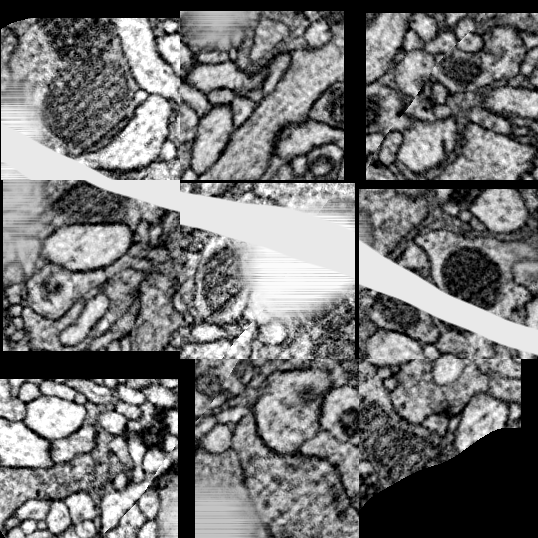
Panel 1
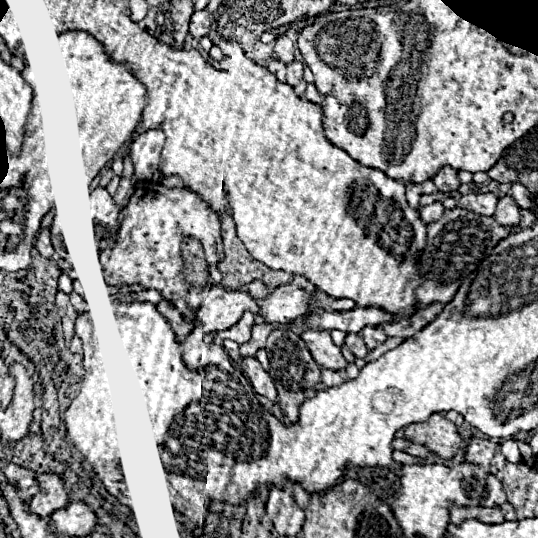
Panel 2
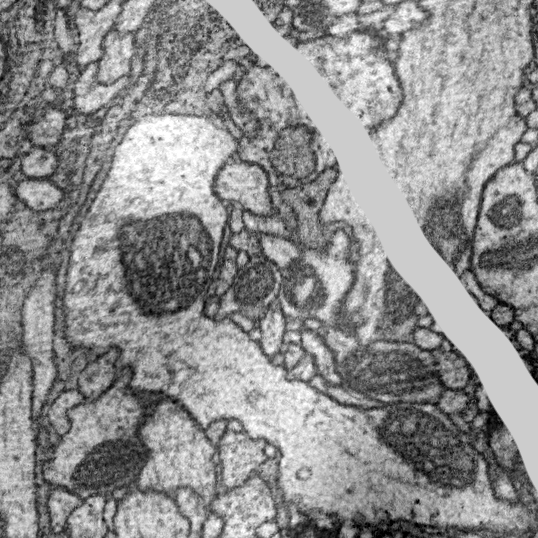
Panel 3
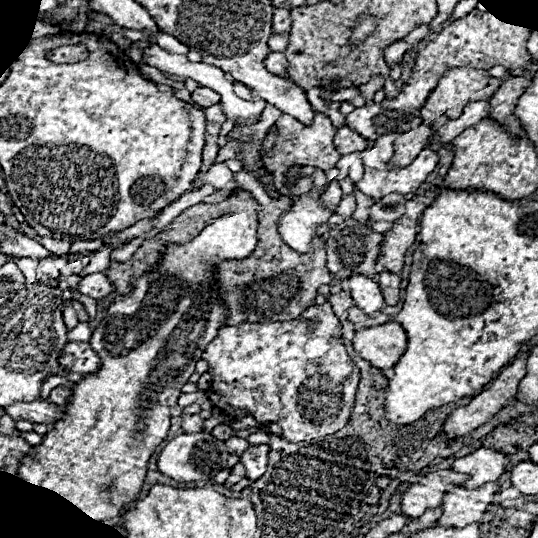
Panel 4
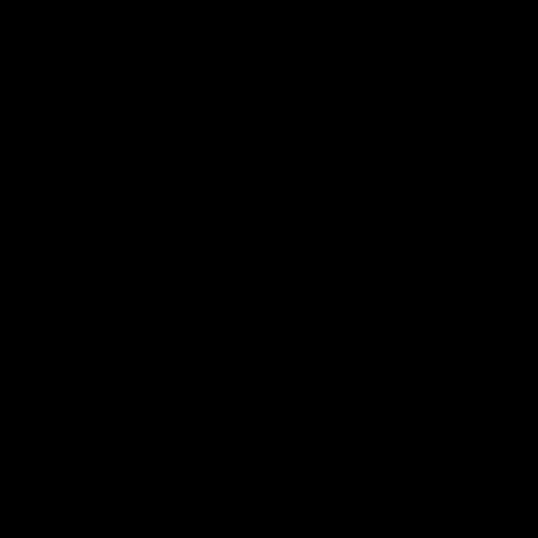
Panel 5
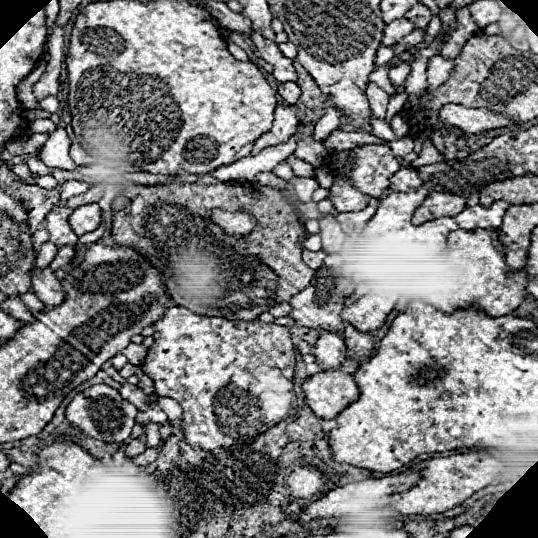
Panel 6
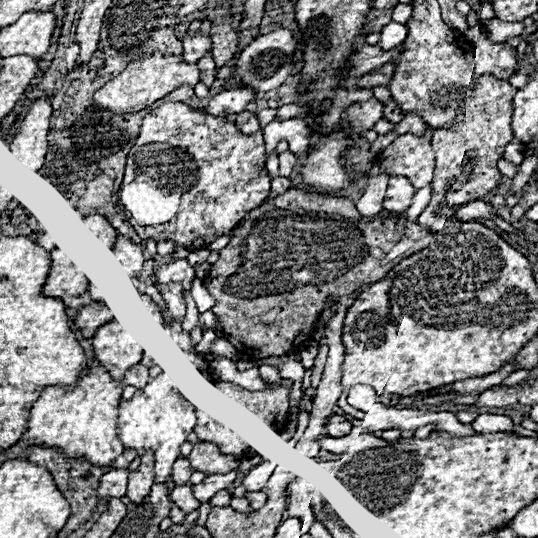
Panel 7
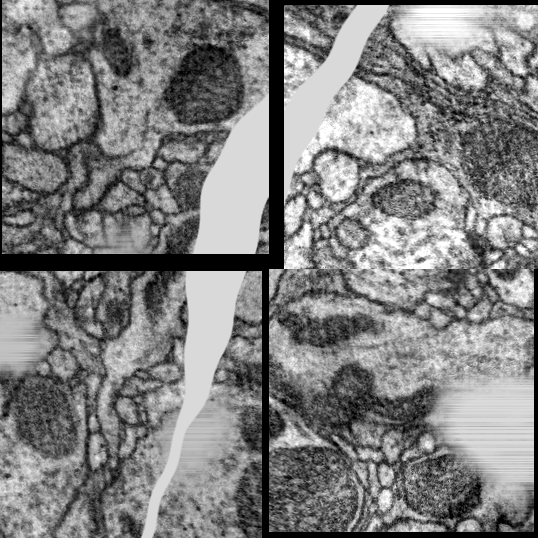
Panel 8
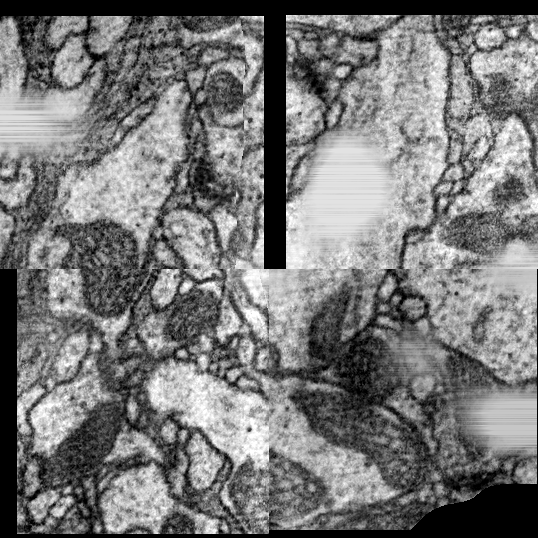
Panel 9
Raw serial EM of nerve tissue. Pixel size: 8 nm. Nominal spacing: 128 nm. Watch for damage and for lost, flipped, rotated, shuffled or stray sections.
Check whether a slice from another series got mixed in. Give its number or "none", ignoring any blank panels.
1

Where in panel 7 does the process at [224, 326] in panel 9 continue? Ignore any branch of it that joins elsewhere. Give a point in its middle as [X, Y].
[139, 482]

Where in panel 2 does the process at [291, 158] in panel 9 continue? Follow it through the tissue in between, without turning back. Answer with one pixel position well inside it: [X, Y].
[238, 266]

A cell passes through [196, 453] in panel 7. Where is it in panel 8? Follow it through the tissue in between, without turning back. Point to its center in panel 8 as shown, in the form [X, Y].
[113, 310]

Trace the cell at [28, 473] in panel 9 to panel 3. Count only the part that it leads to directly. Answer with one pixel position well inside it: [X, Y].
[61, 504]

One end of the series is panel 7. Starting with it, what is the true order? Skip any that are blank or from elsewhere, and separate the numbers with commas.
7, 6, 4, 8, 3, 2, 9

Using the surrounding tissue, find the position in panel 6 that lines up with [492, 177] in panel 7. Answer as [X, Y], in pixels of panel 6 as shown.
[36, 151]

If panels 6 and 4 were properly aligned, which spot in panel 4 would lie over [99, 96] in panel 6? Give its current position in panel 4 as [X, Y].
[38, 178]

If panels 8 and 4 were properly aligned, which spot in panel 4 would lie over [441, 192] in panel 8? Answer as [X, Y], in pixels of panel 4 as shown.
[320, 417]

